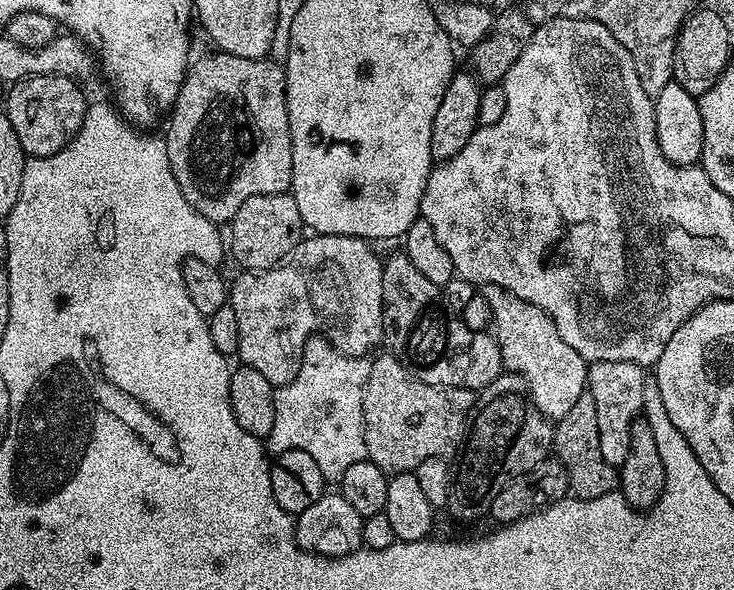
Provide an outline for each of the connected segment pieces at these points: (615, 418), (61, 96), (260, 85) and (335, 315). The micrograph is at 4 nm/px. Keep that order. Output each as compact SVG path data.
M591 362L588 366L587 391L598 409L598 443L602 458L617 466L630 454L630 430L633 420L644 411L645 369L634 362Z
M27 76L7 89L10 126L22 142L25 157L58 154L76 137L88 113L89 101L79 83L68 76Z
M212 50L201 60L193 59L183 78L178 98L167 117L168 136L165 135L163 141L172 173L186 202L213 224L224 226L238 214L238 206L249 198L288 192L292 186L292 139L283 67L272 58L238 58L238 54Z
M312 234L301 240L300 245L289 254L284 263L276 264L273 268L266 269L265 272L241 271L239 273L241 276L236 281L233 279L230 284L230 303L234 315L238 318L239 363L243 367L258 370L258 374L262 374L262 378L266 378L266 382L270 382L273 386L279 386L294 382L302 362L302 350L311 336L317 334L323 336L344 356L367 357L369 354L375 353L377 351L375 348L379 349L384 339L382 334L382 270L384 266L381 257L376 257L376 252L372 248L375 247L369 241L361 240L358 236L321 236Z

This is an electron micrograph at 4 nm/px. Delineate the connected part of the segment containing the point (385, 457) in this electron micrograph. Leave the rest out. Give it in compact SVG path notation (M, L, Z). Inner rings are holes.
M396 354L377 355L362 398L368 459L383 472L415 472L426 458L452 458L464 443L477 393L470 388L443 388L422 382Z

